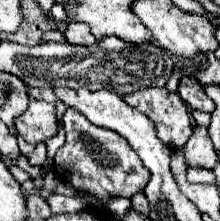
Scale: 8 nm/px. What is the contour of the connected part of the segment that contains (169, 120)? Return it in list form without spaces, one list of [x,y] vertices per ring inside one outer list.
[[[166,86],[146,88],[122,96],[128,106],[146,114],[154,126],[158,138],[174,148],[182,148],[192,132],[192,124],[188,118],[188,108],[178,96],[178,92],[170,92]]]

